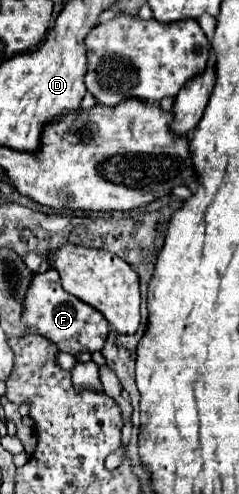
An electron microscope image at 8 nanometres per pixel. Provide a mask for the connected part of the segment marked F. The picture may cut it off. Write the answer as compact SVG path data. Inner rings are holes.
M48 269L46 273L34 275L34 279L28 287L26 299L24 299L22 321L26 321L26 325L34 327L36 333L46 337L48 341L56 343L60 351L66 351L70 355L78 355L84 351L88 351L88 353L100 351L102 345L106 343L106 335L110 331L110 325L102 317L102 313L98 313L88 303L82 303L80 299L76 299L74 295L70 295L62 289L60 275L56 269Z

